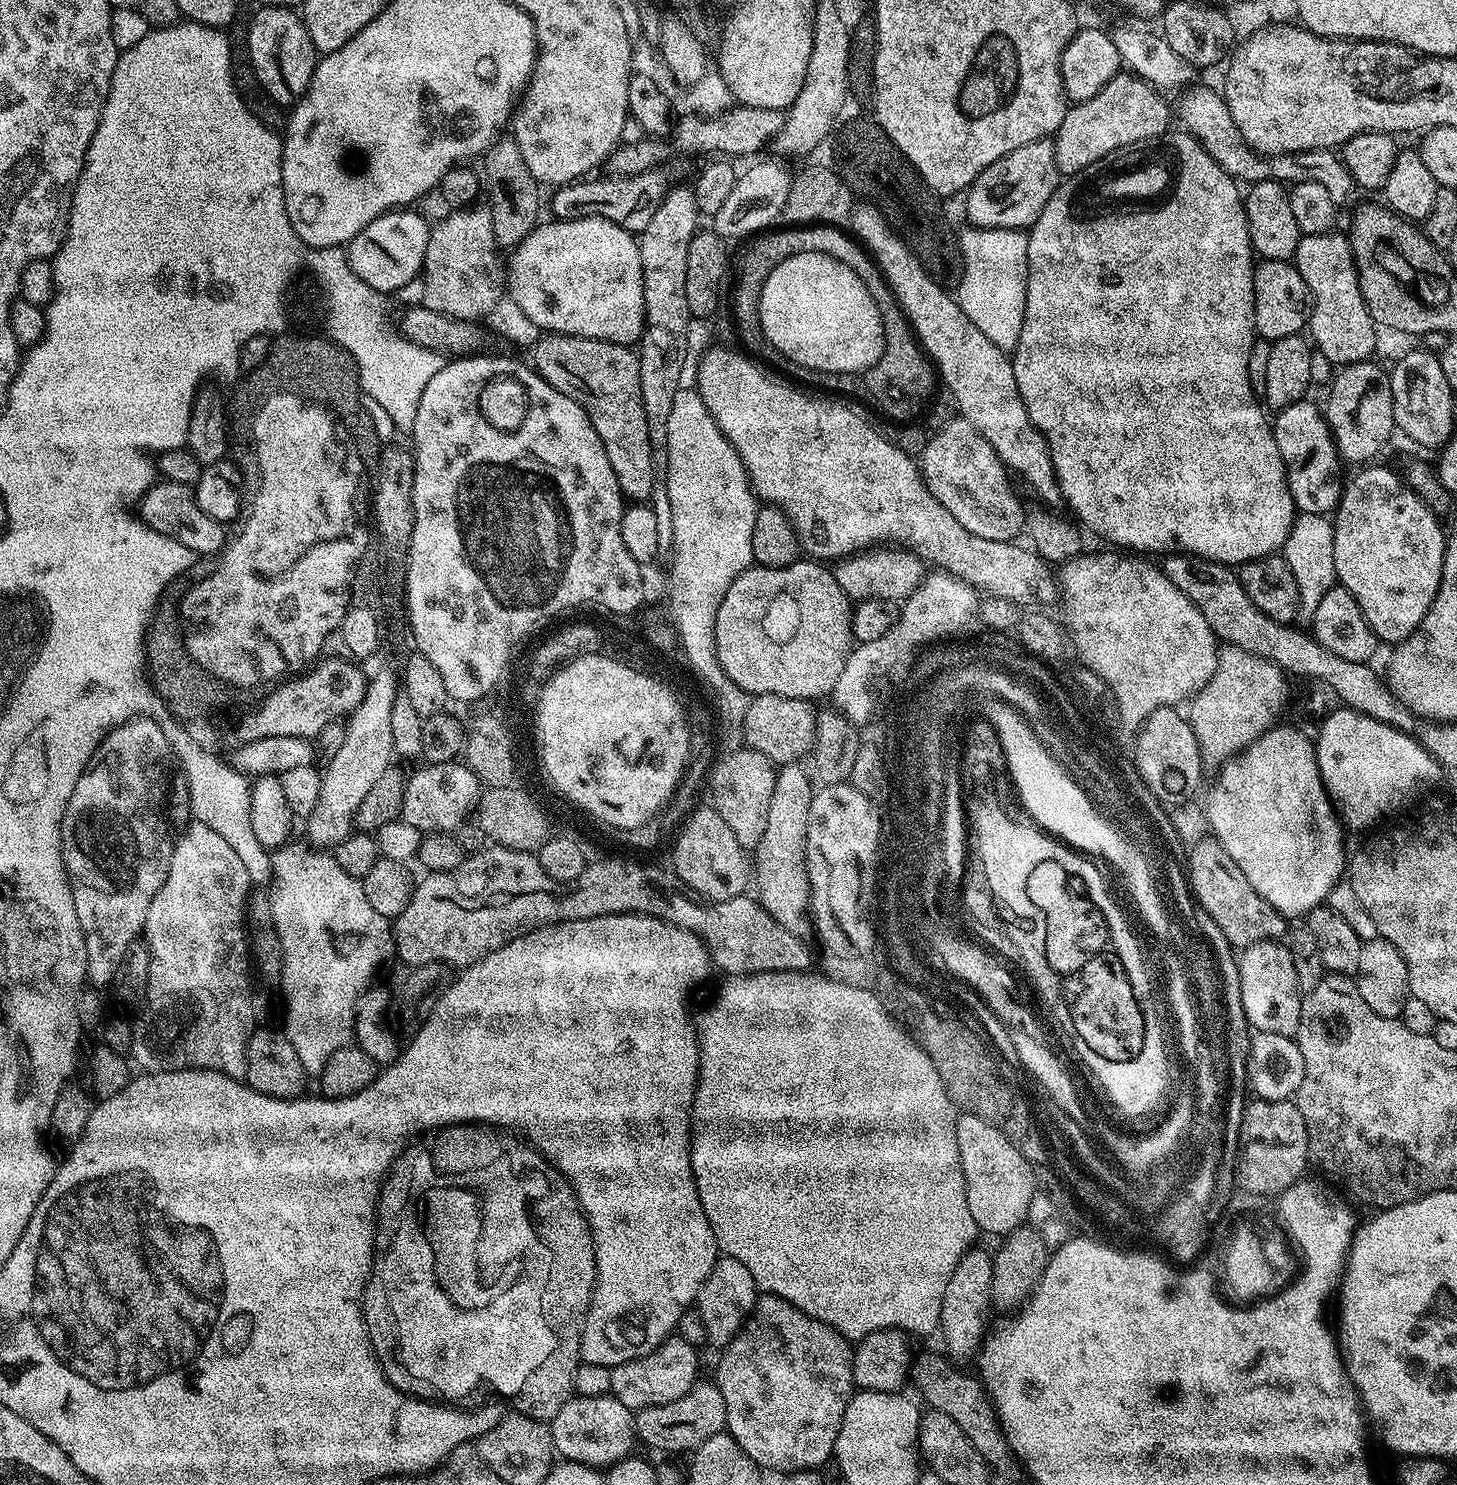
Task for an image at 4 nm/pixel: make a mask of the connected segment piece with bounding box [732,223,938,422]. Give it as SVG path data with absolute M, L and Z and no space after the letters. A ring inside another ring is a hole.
M813 223L811 226L780 226L777 227L775 230L765 230L759 235L755 237L751 241L753 242L752 245L749 246L748 249L744 252L744 261L740 264L740 273L736 276L736 293L732 296L732 312L734 315L736 315L736 328L738 331L740 331L740 340L744 344L752 344L757 339L758 341L761 339L762 333L760 330L760 322L758 319L758 313L760 311L760 295L762 294L762 286L766 282L766 278L770 274L770 270L774 270L774 266L778 266L781 264L786 258L790 258L794 254L798 254L799 252L827 252L829 254L834 254L836 257L836 260L838 262L842 262L846 266L850 266L850 270L854 270L854 274L858 274L858 278L862 278L862 282L866 286L866 290L870 290L870 294L874 298L874 302L878 306L878 310L880 311L880 317L882 318L882 326L884 327L884 349L882 350L882 358L880 359L877 364L873 368L868 369L867 372L863 373L864 381L866 382L866 386L868 387L867 395L869 397L873 396L874 399L876 399L876 404L878 407L881 408L882 411L885 412L887 419L892 422L912 422L915 420L912 420L915 418L916 415L919 414L920 411L924 408L924 403L927 402L928 399L933 398L934 396L934 390L932 394L932 387L935 386L935 384L938 384L938 376L937 373L934 371L934 365L928 355L927 352L924 351L923 348L920 346L920 341L916 339L916 333L912 330L912 325L909 324L907 316L904 315L904 311L900 308L899 302L896 300L895 294L892 293L892 287L888 285L888 281L885 280L883 272L880 271L879 263L873 257L868 257L866 253L863 252L862 249L859 248L860 244L857 243L855 239L851 235L849 235L847 232L845 232L840 227L833 227L832 225L828 223Z

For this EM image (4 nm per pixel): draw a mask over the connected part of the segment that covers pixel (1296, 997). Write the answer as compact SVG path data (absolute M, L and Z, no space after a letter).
M1260 940L1239 953L1238 963L1245 1021L1258 1032L1295 1037L1302 993L1288 947L1274 940Z

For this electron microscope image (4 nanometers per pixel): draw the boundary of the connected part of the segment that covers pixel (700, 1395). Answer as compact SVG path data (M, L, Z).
M696 1382L682 1398L666 1402L666 1406L650 1406L635 1413L636 1435L639 1443L649 1444L660 1452L685 1452L691 1454L710 1438L726 1428L726 1398L714 1382Z

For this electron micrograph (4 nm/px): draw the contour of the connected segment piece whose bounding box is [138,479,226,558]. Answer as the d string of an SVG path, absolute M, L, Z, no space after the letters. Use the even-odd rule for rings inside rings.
M161 479L153 483L144 493L138 505L138 515L145 524L154 530L174 538L182 546L196 553L197 557L213 556L222 551L226 539L225 525L219 524L210 514L205 514L202 506L198 506L193 485L179 484L173 480Z

